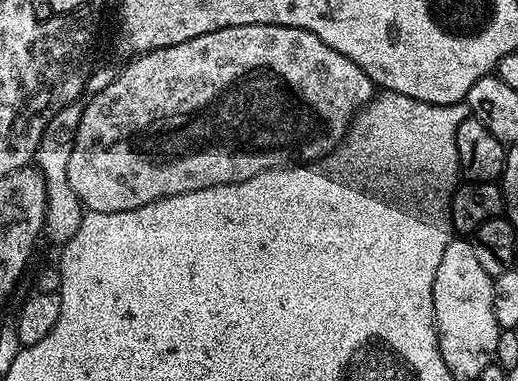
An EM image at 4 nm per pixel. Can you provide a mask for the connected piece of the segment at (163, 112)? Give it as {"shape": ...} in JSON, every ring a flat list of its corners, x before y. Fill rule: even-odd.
{"shape":[[273,24,230,26,217,32,205,32,201,36,193,36,193,40,150,50,148,54,132,57,130,61,127,67,122,67,118,71,116,78,107,88,86,99,80,123,77,124,73,150,69,155,69,187,73,188,81,206,93,214,116,214,136,210,169,196,192,194,194,190,201,188,244,182,261,172,273,170,284,164,302,164,324,158,347,137,347,127,350,126,353,115,362,110,377,93,375,83,360,66,353,64,353,60,341,56,341,52,329,48,329,44,313,36,313,32]]}

